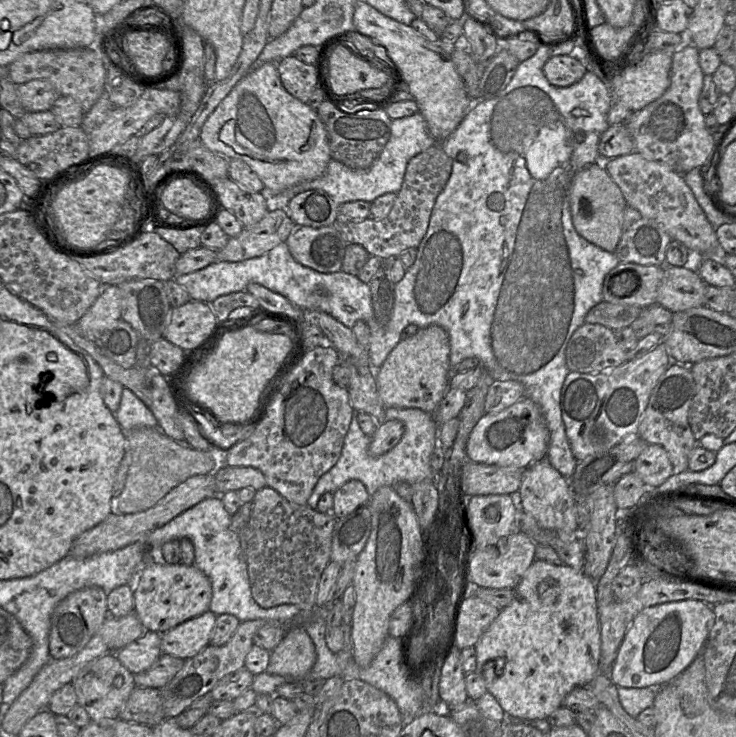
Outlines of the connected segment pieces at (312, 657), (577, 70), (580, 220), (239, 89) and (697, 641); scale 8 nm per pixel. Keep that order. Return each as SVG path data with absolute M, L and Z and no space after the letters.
M301 625L286 629L280 644L271 652L266 672L288 679L304 679L317 659L315 645Z
M557 55L547 60L543 72L551 85L568 87L579 82L587 70L579 60L569 55Z
M602 161L580 170L575 175L569 202L572 222L578 234L603 250L614 253L621 238L627 203Z
M268 62L240 80L208 117L199 140L212 152L248 164L259 176L267 194L278 194L301 182L321 177L332 160L324 123L316 110L286 91L281 83L277 62Z
M700 600L666 602L643 609L634 618L624 636L616 659L609 670L609 678L617 687L660 688L680 675L702 652L714 620L712 606Z

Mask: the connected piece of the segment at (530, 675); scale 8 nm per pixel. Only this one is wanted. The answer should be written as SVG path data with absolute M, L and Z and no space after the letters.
M535 559L514 590L515 597L512 602L500 610L496 619L474 645L476 650L475 672L484 679L487 691L496 698L506 714L521 719L547 719L550 714L562 706L563 699L570 691L575 687L586 685L600 672L601 635L596 600L596 582L583 571L577 571L565 564L554 565Z

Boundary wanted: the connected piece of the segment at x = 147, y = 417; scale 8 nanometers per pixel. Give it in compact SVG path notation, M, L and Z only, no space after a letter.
M126 387L122 390L120 405L114 416L124 432L137 427L158 428L158 422L150 409Z

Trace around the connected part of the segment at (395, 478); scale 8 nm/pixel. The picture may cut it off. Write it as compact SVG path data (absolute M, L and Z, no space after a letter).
M386 408L385 421L400 420L405 427L401 440L391 450L380 456L371 456L368 447L371 437L361 430L357 414L354 413L340 457L336 464L316 483L307 505L315 509L318 501L324 493L334 493L342 485L350 480L361 481L367 492L373 495L382 486L393 486L398 482L407 482L410 485L423 480L433 480L435 473L430 464L430 457L434 450L436 440L438 442L439 424L434 419L434 414L425 412L419 408Z

